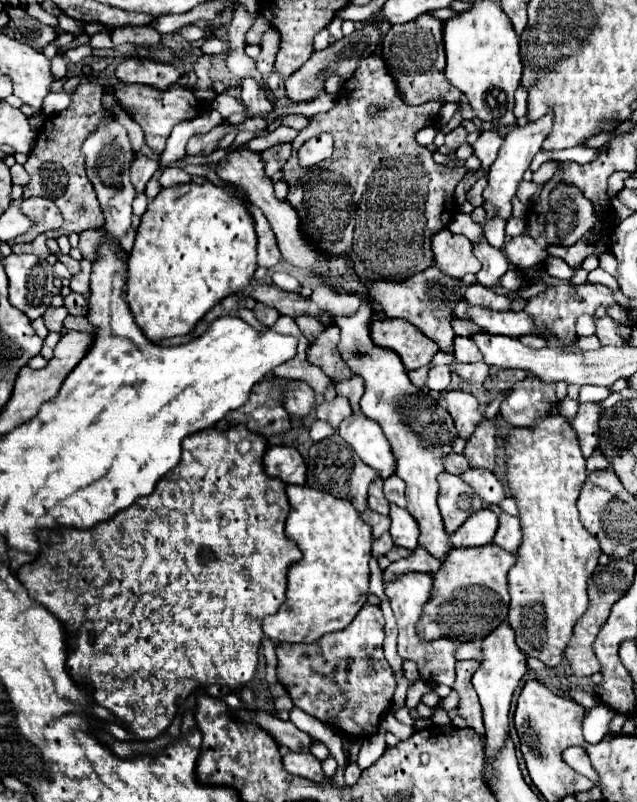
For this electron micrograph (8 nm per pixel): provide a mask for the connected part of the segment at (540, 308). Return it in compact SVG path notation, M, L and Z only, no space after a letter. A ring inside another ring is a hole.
M546 272L540 280L544 280L548 284L548 290L528 300L526 312L530 312L530 316L534 316L534 324L538 324L538 328L546 328L546 332L560 334L560 336L564 336L564 340L574 338L574 322L578 320L580 314L596 314L598 306L602 306L604 310L608 310L610 306L618 306L614 300L614 290L610 290L602 284L582 284L582 286L574 288L570 284L570 280L558 280L558 278L548 276Z

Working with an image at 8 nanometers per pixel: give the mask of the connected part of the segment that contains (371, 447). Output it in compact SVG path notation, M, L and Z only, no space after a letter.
M362 412L350 414L346 420L342 420L338 434L368 466L378 470L382 478L388 478L394 472L394 456L390 452L390 444L374 420L366 418Z

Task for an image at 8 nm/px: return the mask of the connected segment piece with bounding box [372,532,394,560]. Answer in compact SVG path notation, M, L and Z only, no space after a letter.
M386 532L386 534L380 536L378 540L374 540L374 544L372 544L372 556L378 560L378 558L386 556L386 552L388 552L392 546L394 546L394 544L392 544L392 538L390 538L390 534Z

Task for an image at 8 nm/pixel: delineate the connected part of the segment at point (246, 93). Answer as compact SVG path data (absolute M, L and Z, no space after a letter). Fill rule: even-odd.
M244 78L240 82L240 98L242 98L242 104L246 106L246 114L248 116L256 116L256 114L262 114L262 112L270 112L272 110L272 102L266 98L266 90L254 80L254 78Z

